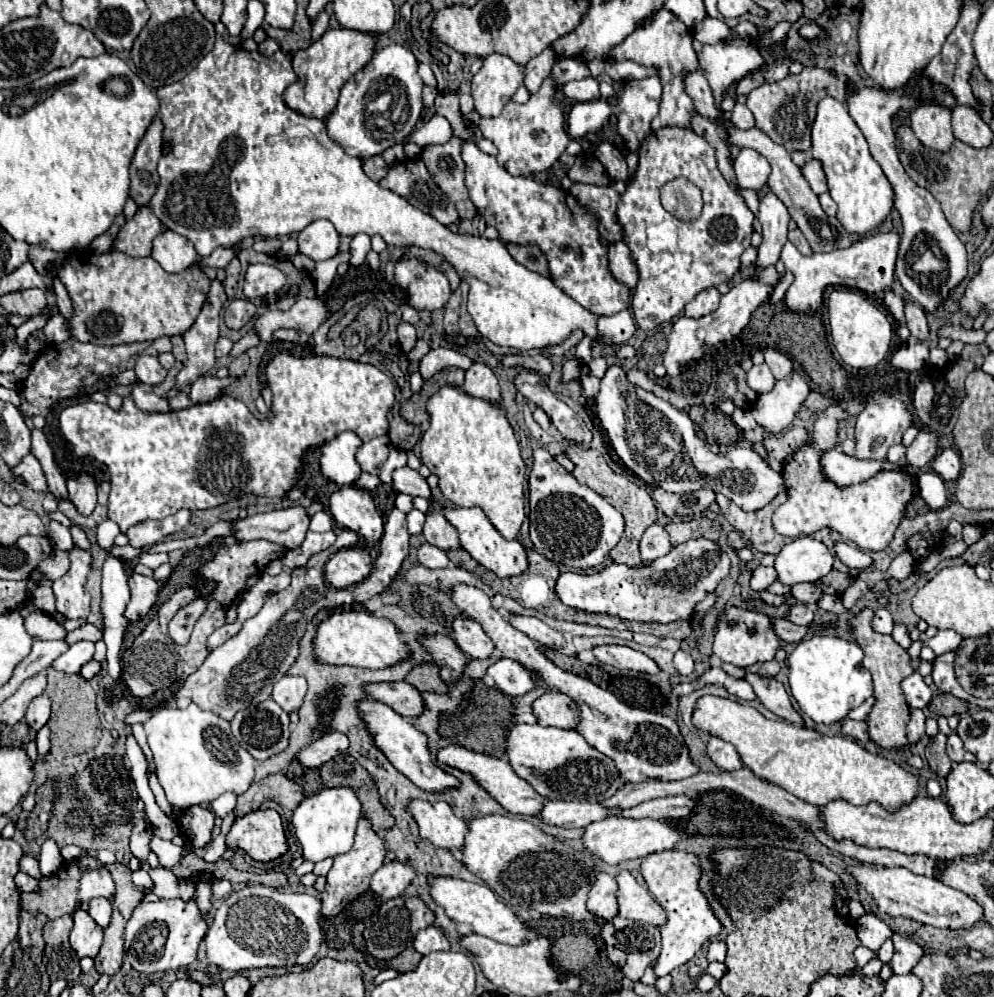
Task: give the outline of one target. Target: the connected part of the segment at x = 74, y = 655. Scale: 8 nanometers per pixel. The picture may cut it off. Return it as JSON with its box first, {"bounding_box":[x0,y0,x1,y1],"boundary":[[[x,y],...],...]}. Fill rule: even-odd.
{"bounding_box":[51,641,93,673],"boundary":[[[79,641],[75,645],[71,645],[63,655],[59,655],[51,667],[63,673],[79,673],[81,665],[93,659],[93,643],[91,641]]]}

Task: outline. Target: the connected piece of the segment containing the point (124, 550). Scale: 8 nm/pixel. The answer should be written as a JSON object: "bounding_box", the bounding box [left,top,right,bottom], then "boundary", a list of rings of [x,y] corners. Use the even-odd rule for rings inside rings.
{"bounding_box":[111,545,141,561],"boundary":[[[125,545],[125,547],[113,547],[113,549],[111,549],[111,555],[117,557],[117,559],[121,559],[121,561],[135,559],[139,553],[141,553],[141,551],[137,551],[137,549],[129,547],[129,545]]]}

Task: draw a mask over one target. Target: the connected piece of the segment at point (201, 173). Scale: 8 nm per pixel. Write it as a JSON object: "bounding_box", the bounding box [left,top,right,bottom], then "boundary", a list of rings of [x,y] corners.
{"bounding_box":[151,37,599,351],"boundary":[[[217,37],[213,51],[205,55],[205,59],[201,59],[191,73],[177,83],[155,89],[161,101],[159,117],[165,127],[163,139],[171,149],[159,161],[161,181],[151,199],[151,209],[167,229],[173,229],[175,233],[193,241],[197,253],[207,257],[213,249],[231,247],[245,237],[285,237],[303,231],[311,221],[327,219],[343,237],[367,233],[369,237],[381,235],[387,245],[395,247],[417,245],[433,249],[455,267],[463,281],[469,283],[467,311],[477,331],[495,345],[519,351],[545,349],[561,345],[573,331],[579,329],[587,337],[597,339],[599,315],[565,295],[549,277],[519,265],[497,239],[453,233],[429,213],[423,213],[407,203],[401,195],[371,181],[363,173],[361,161],[347,155],[329,139],[323,121],[303,117],[283,103],[283,91],[295,81],[297,75],[283,51],[273,53],[267,59],[257,51],[249,53],[243,47],[229,45]]]}

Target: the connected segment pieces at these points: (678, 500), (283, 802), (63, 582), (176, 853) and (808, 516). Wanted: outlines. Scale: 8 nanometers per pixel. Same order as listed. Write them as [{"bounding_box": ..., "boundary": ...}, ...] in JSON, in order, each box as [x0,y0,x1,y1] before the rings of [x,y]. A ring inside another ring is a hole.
[{"bounding_box":[653,487,715,517],"boundary":[[[661,487],[653,491],[653,501],[667,517],[693,517],[703,513],[711,503],[715,503],[715,493],[711,489],[701,489],[695,493],[675,495],[667,493]]]},{"bounding_box":[235,773,303,819],"boundary":[[[283,773],[269,775],[249,787],[243,795],[237,797],[235,817],[243,817],[247,813],[253,813],[259,809],[263,801],[279,801],[279,805],[285,811],[285,819],[291,819],[291,811],[299,805],[303,799],[303,789],[293,779],[287,779]]]},{"bounding_box":[53,547,93,619],"boundary":[[[75,547],[69,551],[69,559],[69,571],[53,583],[53,593],[57,597],[57,613],[61,613],[65,619],[87,619],[89,593],[85,591],[85,583],[91,571],[93,557],[89,551]]]},{"bounding_box":[151,837,185,869],"boundary":[[[159,837],[151,839],[151,851],[159,857],[159,865],[165,869],[173,869],[181,861],[181,855],[185,855],[183,847],[177,847],[171,841],[163,841]]]},{"bounding_box":[773,407,917,551],"boundary":[[[829,407],[825,413],[819,413],[813,427],[813,441],[787,459],[783,475],[789,499],[773,513],[773,527],[779,535],[793,539],[829,527],[865,551],[883,551],[891,543],[895,529],[903,519],[905,505],[917,493],[917,485],[905,475],[905,471],[883,471],[861,485],[845,489],[823,477],[819,459],[827,449],[837,445],[837,423],[845,419],[847,413],[841,407]]]}]

